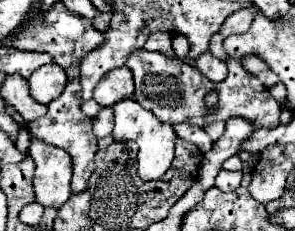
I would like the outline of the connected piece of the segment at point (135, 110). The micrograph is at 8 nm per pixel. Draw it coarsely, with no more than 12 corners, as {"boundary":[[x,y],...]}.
{"boundary":[[137,100],[113,106],[115,140],[139,146],[139,176],[159,180],[177,136]]}

